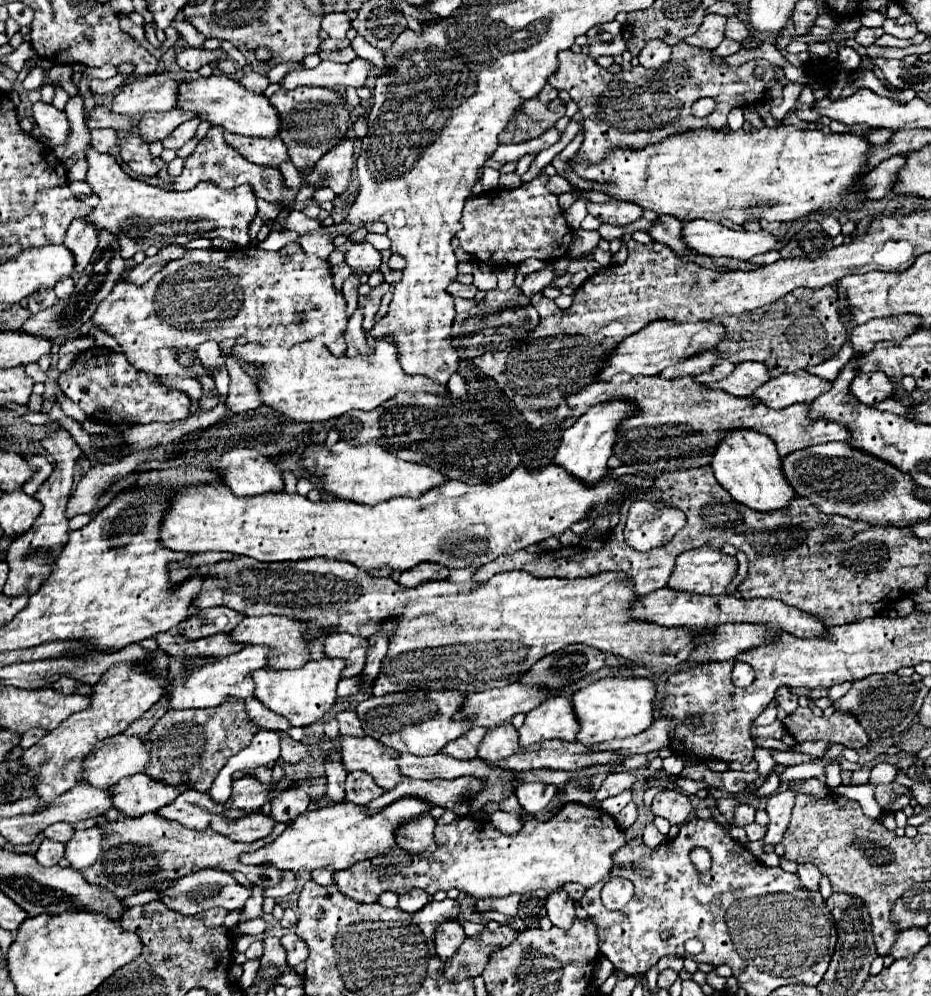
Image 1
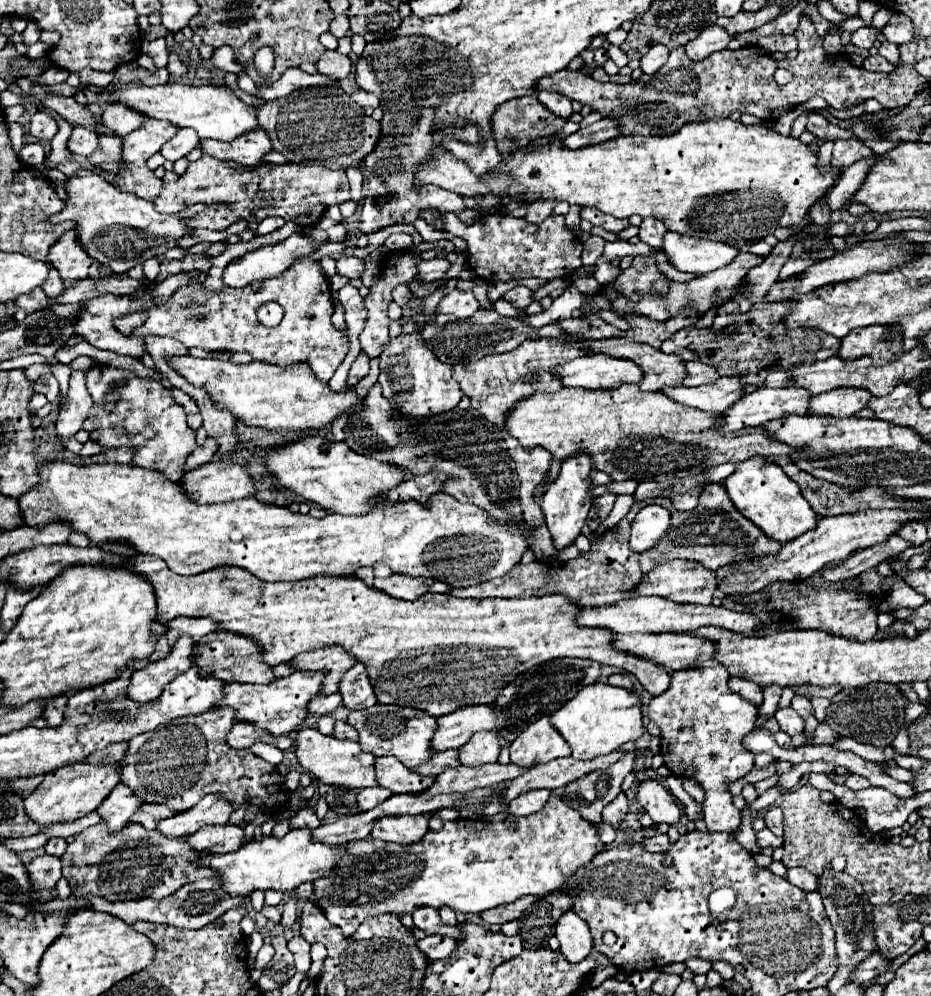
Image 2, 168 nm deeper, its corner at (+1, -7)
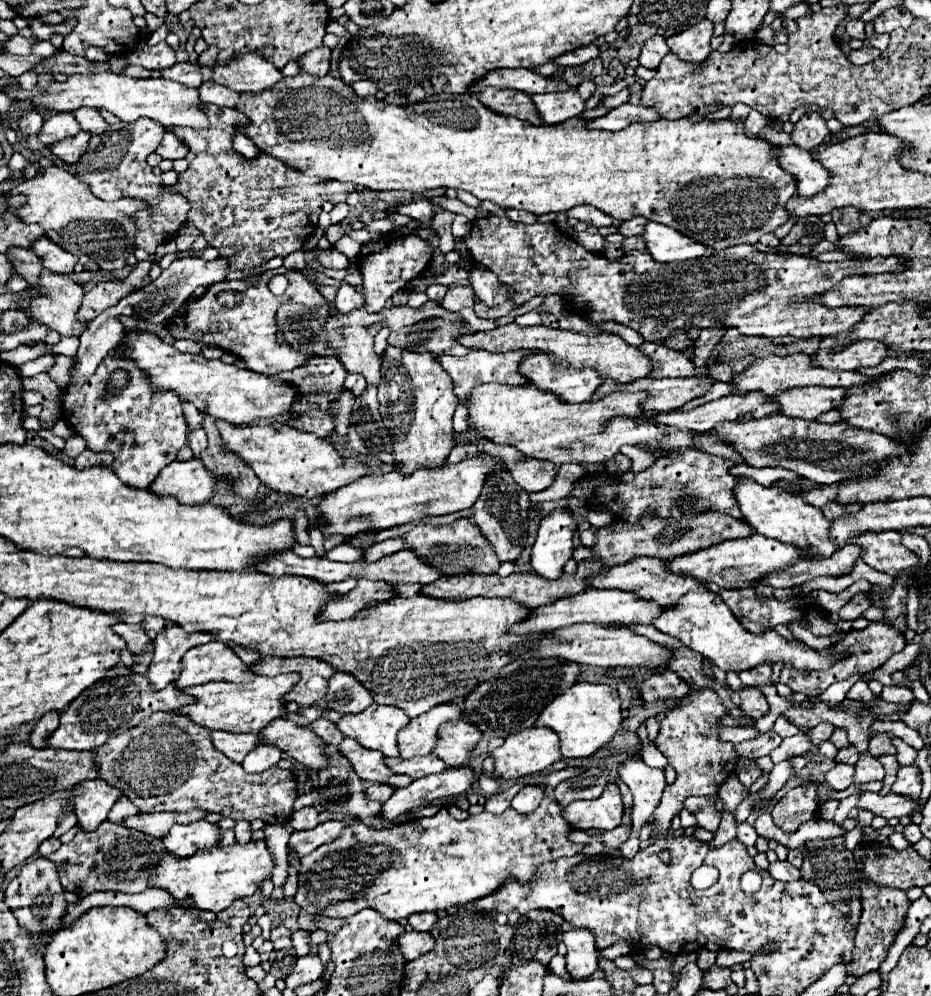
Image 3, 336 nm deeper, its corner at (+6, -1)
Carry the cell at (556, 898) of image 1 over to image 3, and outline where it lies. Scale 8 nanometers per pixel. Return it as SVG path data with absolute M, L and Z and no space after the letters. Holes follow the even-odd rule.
M573 928L563 932L563 942L567 946L567 972L571 980L587 980L599 968L599 952L595 948L595 938L589 930Z

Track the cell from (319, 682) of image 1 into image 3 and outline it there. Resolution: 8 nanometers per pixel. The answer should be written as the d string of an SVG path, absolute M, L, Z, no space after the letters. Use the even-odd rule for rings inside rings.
M279 674L279 676L257 676L245 684L229 684L229 682L207 682L201 686L189 686L183 692L195 698L193 704L179 708L177 714L189 716L195 724L209 730L223 732L261 732L271 720L281 716L283 700L281 696L297 684L297 674Z

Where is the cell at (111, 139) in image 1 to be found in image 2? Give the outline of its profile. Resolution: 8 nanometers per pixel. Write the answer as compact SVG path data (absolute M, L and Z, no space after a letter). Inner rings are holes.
M76 126L68 140L68 150L78 156L90 156L94 150L98 150L98 134Z

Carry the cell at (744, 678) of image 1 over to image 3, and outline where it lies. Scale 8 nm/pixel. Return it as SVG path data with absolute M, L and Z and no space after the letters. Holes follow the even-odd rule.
M745 688L739 692L739 696L741 696L741 708L747 716L757 720L769 712L769 704L757 688Z

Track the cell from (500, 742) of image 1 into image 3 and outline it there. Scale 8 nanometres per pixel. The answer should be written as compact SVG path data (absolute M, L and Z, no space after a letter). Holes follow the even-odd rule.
M463 720L441 724L439 740L433 748L433 754L441 758L447 766L457 768L467 762L479 738L481 738L481 732L475 724L467 724Z

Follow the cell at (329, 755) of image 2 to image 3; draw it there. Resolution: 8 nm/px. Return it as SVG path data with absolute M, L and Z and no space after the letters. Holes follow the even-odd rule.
M277 718L265 732L259 734L261 744L277 746L289 758L301 762L307 768L323 768L327 764L327 744L309 728L291 722L289 718Z

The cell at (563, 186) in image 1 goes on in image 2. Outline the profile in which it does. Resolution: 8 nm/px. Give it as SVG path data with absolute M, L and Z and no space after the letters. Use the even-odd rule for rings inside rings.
M540 198L540 202L532 202L532 204L528 206L526 218L528 218L530 222L542 222L546 216L552 214L554 206L556 206L554 202L542 202L542 198Z

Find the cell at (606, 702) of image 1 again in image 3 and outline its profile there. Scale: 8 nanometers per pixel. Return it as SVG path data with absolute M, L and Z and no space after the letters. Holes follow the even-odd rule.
M573 684L569 692L563 692L541 712L535 726L551 728L561 742L561 756L563 758L587 758L593 756L599 748L603 748L613 734L621 728L621 698L615 688L605 684Z

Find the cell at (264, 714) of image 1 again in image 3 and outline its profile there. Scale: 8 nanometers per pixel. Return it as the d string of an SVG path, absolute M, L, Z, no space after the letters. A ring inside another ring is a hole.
M211 732L213 746L225 754L229 760L241 764L243 758L257 746L257 734L229 734L229 732Z

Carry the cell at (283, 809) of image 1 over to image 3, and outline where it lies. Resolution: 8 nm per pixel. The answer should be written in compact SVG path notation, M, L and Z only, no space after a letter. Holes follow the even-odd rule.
M303 808L299 812L293 812L289 824L291 824L293 830L311 830L311 828L315 828L319 824L317 810L315 808Z

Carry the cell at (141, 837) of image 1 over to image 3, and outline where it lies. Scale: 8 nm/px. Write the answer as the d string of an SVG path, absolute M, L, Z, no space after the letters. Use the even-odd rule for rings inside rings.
M105 820L97 830L83 832L79 830L75 838L63 844L57 852L47 856L59 874L61 886L67 892L75 892L77 896L89 896L89 892L143 892L147 888L147 878L153 872L155 864L161 856L165 856L165 848L159 838L139 834L121 824L113 824Z

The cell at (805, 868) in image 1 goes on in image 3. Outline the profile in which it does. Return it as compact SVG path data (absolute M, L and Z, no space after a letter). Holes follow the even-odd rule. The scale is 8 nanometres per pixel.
M773 862L769 864L769 874L775 878L775 880L783 880L783 882L791 882L791 880L799 880L801 878L801 872L789 864L789 862Z

